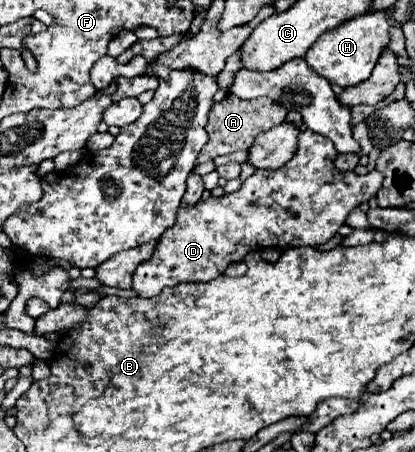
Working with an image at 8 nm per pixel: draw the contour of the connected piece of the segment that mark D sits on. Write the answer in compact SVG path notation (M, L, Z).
M304 129L300 135L296 155L284 163L284 167L276 171L254 171L236 193L226 193L222 197L210 197L206 201L198 201L192 207L180 207L176 213L176 223L164 231L164 235L156 243L156 251L152 259L140 263L140 267L132 275L132 289L140 297L156 297L164 287L174 287L180 281L210 281L220 277L230 263L242 261L246 253L258 251L258 247L318 247L332 239L338 229L346 223L348 215L360 207L360 203L370 201L382 185L384 175L378 171L370 171L360 177L354 171L336 171L334 159L338 151L332 147L330 139Z

